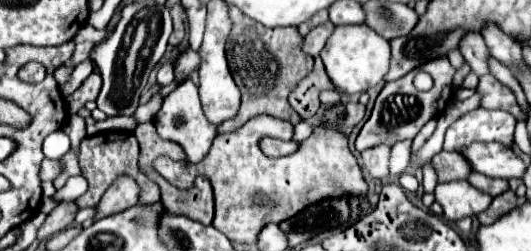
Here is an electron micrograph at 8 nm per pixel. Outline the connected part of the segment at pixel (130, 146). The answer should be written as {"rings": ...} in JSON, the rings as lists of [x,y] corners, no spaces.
{"rings":[[[108,131],[108,133],[98,133],[94,137],[86,137],[80,145],[80,169],[82,175],[88,181],[88,191],[76,199],[78,207],[94,207],[100,197],[104,195],[104,191],[112,185],[112,181],[122,175],[128,173],[132,175],[140,187],[140,203],[158,203],[160,201],[160,189],[154,181],[150,181],[140,169],[138,169],[138,141],[134,137],[134,133],[128,131]]]}

